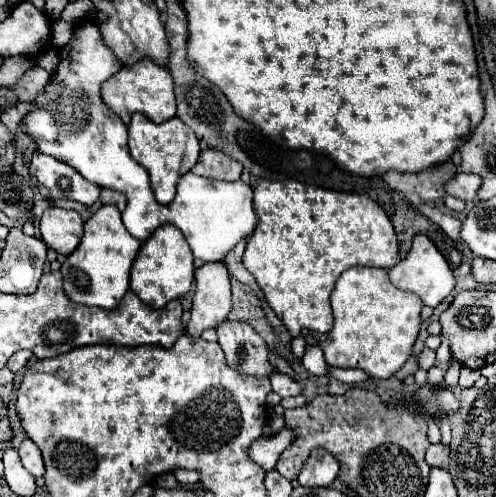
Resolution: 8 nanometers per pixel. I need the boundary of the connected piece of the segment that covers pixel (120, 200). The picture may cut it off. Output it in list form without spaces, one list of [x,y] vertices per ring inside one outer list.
[[[102,188],[102,192],[100,192],[100,202],[106,206],[106,204],[114,204],[120,212],[126,208],[126,198],[120,194],[120,192],[116,192],[116,190],[108,190],[108,188]]]

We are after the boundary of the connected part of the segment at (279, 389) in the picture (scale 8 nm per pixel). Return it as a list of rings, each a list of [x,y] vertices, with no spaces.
[[[275,372],[270,377],[270,382],[272,382],[272,390],[274,390],[280,398],[298,396],[298,394],[302,392],[302,388],[298,386],[298,382],[292,382],[292,378],[280,372]]]

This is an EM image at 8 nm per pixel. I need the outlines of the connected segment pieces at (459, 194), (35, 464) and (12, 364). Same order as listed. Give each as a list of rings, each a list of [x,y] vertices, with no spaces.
[[[458,172],[452,180],[448,180],[444,184],[444,190],[446,190],[446,194],[456,196],[456,198],[468,202],[468,200],[474,200],[476,198],[478,186],[480,186],[480,176]]]
[[[26,438],[20,448],[20,460],[22,460],[22,466],[32,474],[32,476],[44,476],[44,462],[42,462],[42,454],[38,450],[38,446]]]
[[[20,350],[20,352],[16,352],[16,354],[10,356],[10,360],[8,360],[6,366],[8,366],[12,372],[20,372],[20,370],[30,362],[30,358],[32,358],[32,352],[30,352],[30,350]]]

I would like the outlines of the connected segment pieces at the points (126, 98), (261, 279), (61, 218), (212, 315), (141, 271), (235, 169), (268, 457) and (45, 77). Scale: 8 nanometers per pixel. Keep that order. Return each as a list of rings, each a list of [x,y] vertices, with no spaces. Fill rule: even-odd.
[[[144,58],[130,68],[122,68],[110,80],[102,84],[102,100],[104,104],[128,126],[130,116],[134,112],[142,112],[152,122],[166,122],[176,116],[176,98],[174,98],[174,84],[168,68],[160,68],[158,64]]]
[[[260,180],[254,188],[254,210],[258,214],[258,226],[246,244],[244,266],[256,278],[270,308],[286,324],[294,338],[300,336],[302,330],[312,330],[318,334],[332,330],[334,318],[330,308],[330,294],[344,270],[356,264],[392,268],[400,260],[392,222],[380,204],[368,196],[324,190],[312,184],[302,184],[298,180]]]
[[[50,206],[40,218],[40,234],[48,248],[70,256],[82,238],[82,216],[74,210]]]
[[[224,262],[204,264],[200,270],[196,270],[192,318],[186,326],[186,334],[200,338],[204,330],[228,322],[230,310],[230,274]]]
[[[162,226],[162,230],[156,230],[140,248],[130,274],[130,288],[134,294],[148,304],[150,308],[162,308],[170,300],[182,298],[194,280],[194,264],[192,264],[190,246],[186,246],[186,238],[178,234],[172,226]]]
[[[206,150],[200,154],[198,164],[192,168],[194,174],[214,178],[214,180],[226,180],[226,182],[236,182],[242,174],[242,164],[232,160],[230,156],[216,152],[216,150]]]
[[[282,428],[278,434],[270,436],[260,436],[258,440],[252,442],[252,446],[248,448],[248,456],[266,472],[276,470],[276,462],[282,454],[282,450],[286,450],[286,446],[294,440],[294,434],[286,428]]]
[[[34,66],[30,70],[24,72],[24,76],[18,80],[14,92],[18,96],[20,102],[34,102],[36,96],[48,86],[50,82],[50,74],[46,70],[42,70],[40,66]]]

